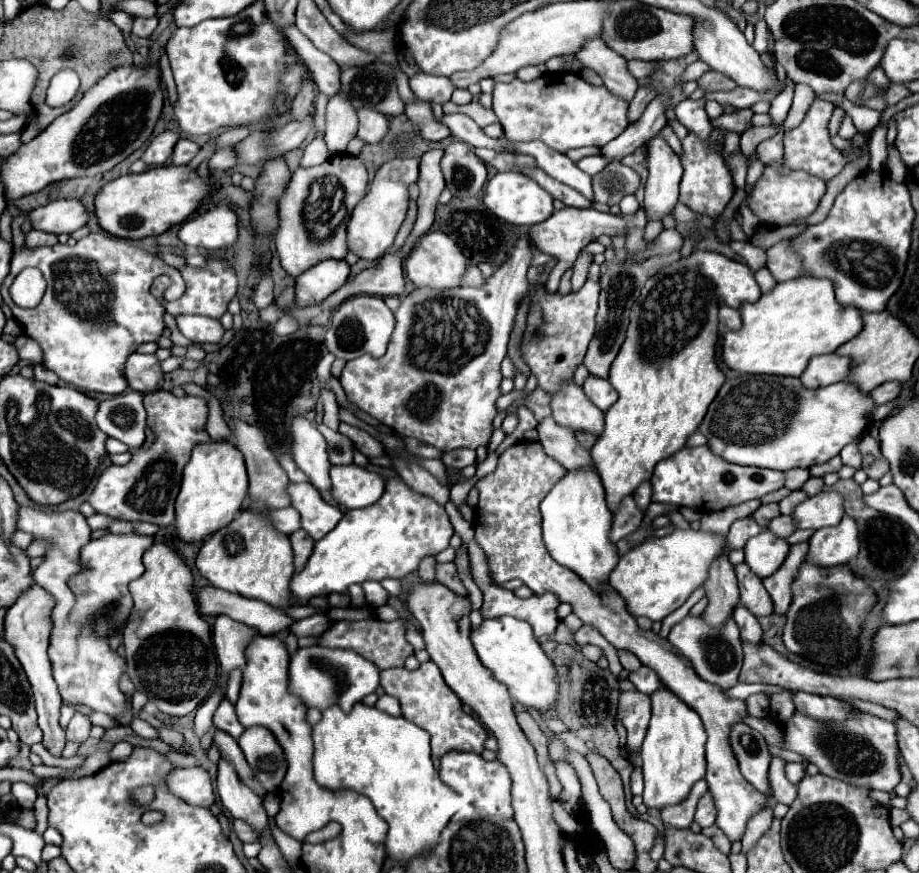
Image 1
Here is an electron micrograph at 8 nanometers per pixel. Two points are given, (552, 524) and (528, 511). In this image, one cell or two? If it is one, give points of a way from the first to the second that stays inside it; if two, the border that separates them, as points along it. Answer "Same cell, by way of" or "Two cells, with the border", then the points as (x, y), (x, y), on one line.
Two cells, with the border (568, 471), (551, 488), (551, 491), (541, 502), (540, 513), (542, 514), (543, 540), (549, 554), (559, 564), (576, 572), (596, 591)

